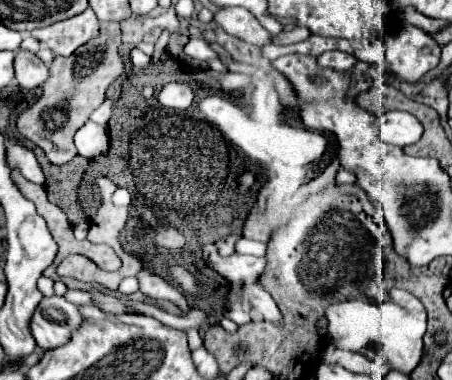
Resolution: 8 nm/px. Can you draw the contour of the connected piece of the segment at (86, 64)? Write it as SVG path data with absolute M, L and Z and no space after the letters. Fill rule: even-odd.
M115 21L101 23L101 31L95 39L81 45L69 57L53 59L53 63L49 65L51 75L43 85L43 95L37 99L37 103L27 107L17 117L17 131L25 135L25 139L29 139L33 145L41 147L53 165L65 165L77 155L77 147L73 143L75 131L89 119L91 111L103 103L107 87L125 73L117 53L119 45L121 45L119 23Z

